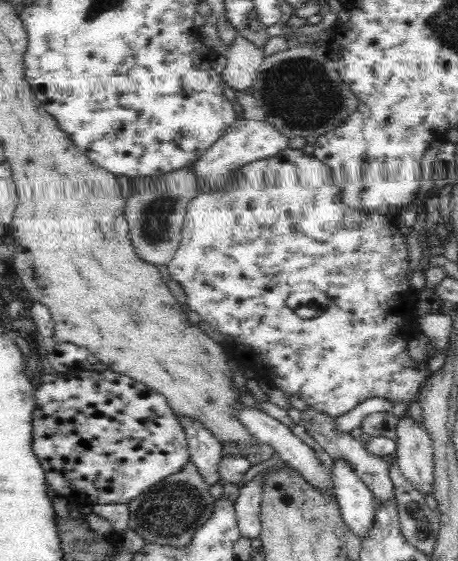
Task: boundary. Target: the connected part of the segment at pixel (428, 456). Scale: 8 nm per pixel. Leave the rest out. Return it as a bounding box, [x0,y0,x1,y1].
[396,413,434,497]

